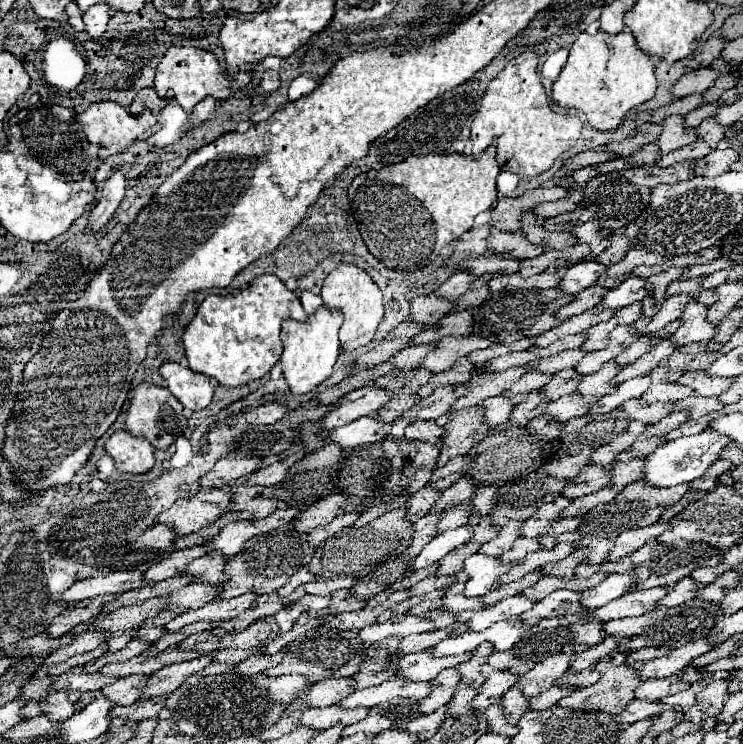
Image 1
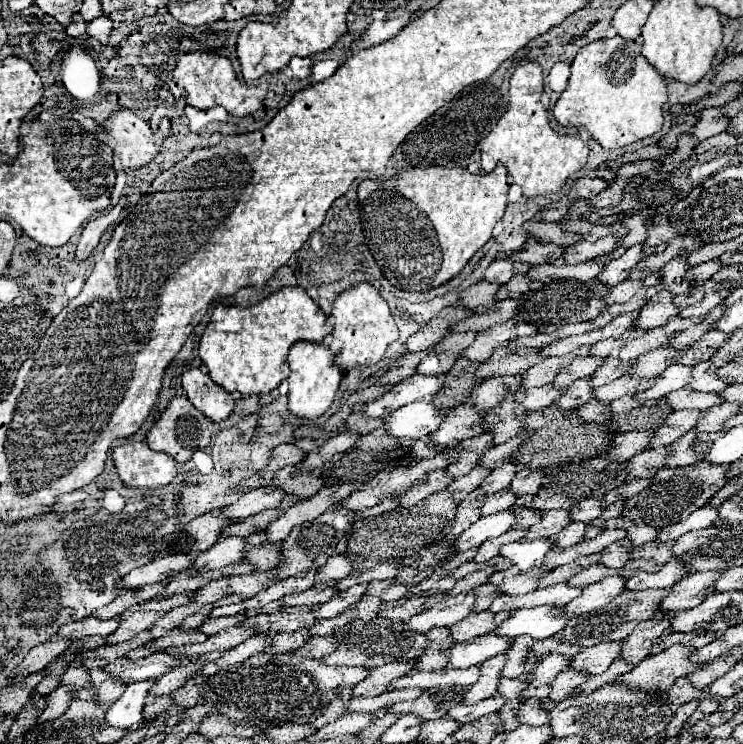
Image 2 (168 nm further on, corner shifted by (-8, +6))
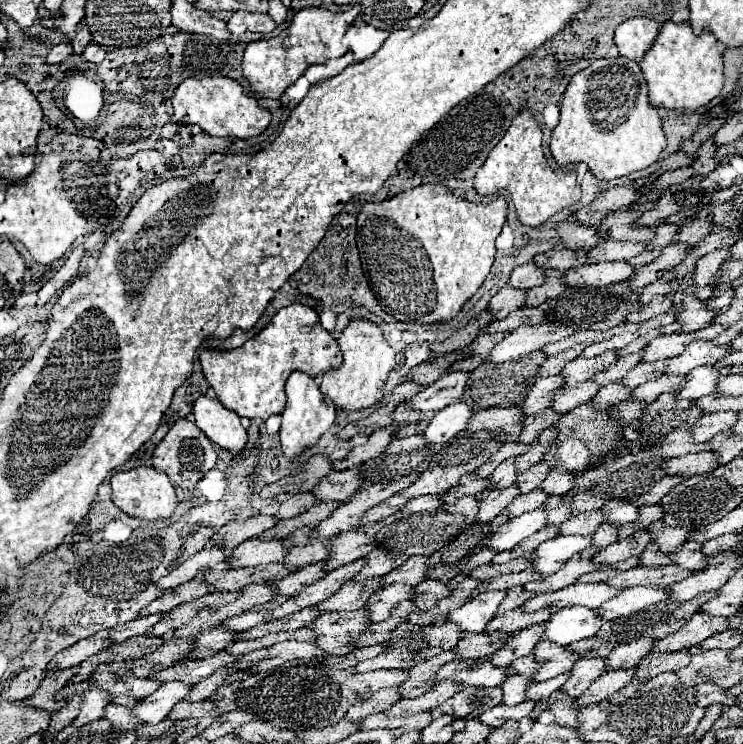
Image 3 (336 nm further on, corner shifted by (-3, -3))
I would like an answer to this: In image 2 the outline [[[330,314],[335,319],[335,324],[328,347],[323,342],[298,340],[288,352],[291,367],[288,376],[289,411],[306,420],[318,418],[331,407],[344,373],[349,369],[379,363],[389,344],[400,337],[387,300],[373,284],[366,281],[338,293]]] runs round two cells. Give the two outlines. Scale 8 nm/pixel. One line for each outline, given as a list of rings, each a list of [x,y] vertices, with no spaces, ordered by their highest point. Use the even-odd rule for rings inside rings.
[[[359,282],[335,297],[330,314],[335,319],[329,349],[336,352],[335,364],[343,373],[349,369],[374,365],[382,360],[386,348],[400,337],[387,300],[369,282]]]
[[[298,340],[288,352],[291,374],[289,380],[288,406],[292,415],[307,419],[316,419],[323,415],[333,403],[344,373],[335,364],[336,352],[325,346],[323,342]]]

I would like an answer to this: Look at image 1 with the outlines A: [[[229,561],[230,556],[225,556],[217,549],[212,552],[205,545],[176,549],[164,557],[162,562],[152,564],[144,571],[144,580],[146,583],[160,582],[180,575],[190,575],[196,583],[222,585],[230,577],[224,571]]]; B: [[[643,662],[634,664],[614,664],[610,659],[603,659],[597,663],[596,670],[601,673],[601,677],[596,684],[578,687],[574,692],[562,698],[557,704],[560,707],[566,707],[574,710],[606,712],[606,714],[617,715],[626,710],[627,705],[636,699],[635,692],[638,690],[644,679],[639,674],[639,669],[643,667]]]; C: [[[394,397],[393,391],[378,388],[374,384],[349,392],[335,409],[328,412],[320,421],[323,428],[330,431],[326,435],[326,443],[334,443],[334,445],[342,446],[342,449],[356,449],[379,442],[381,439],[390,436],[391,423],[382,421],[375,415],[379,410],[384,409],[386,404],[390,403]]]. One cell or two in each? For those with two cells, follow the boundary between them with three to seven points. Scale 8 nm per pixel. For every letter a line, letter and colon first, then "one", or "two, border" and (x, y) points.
A: two, border (209, 550), (205, 555), (197, 557), (184, 570), (184, 574)
B: one
C: two, border (374, 416), (365, 415), (357, 417), (330, 431)

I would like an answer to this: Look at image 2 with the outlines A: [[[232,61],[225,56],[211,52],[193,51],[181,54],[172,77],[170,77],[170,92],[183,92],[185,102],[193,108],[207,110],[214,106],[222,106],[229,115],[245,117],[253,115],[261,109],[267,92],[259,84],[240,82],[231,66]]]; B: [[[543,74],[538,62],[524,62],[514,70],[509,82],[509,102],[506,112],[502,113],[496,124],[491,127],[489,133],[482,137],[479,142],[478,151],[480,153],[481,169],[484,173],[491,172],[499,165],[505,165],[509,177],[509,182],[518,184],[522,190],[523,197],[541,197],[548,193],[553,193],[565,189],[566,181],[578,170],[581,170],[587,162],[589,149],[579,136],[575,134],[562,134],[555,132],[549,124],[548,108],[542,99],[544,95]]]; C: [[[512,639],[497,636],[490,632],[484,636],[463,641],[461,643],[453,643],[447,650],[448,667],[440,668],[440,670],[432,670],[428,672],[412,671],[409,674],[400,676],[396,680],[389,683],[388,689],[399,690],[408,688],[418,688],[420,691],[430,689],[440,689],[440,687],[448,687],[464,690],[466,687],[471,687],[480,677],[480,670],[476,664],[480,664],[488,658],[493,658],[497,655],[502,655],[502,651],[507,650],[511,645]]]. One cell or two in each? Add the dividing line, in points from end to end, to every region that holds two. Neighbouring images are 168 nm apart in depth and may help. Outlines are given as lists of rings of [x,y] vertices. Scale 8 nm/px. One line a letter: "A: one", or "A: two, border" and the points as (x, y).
A: one
B: one
C: two, border (476, 665), (470, 665), (466, 668), (448, 667)

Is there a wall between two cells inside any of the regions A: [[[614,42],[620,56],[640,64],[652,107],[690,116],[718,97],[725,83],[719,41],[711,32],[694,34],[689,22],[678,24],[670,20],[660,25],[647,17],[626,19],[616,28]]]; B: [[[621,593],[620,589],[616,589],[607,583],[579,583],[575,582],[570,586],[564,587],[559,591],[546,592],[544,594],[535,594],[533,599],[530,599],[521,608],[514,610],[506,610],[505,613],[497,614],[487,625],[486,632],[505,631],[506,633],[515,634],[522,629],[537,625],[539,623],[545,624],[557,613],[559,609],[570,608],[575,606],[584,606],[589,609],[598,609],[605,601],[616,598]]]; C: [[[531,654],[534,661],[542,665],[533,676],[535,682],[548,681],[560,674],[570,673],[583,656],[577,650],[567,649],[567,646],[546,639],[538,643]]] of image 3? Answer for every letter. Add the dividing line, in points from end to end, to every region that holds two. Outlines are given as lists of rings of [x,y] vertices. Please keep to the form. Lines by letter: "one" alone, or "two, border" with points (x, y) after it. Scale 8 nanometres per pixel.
A: two, border (661, 25), (658, 36), (645, 52), (639, 61), (640, 63)
B: two, border (521, 608), (529, 611), (550, 607), (558, 609)
C: one

